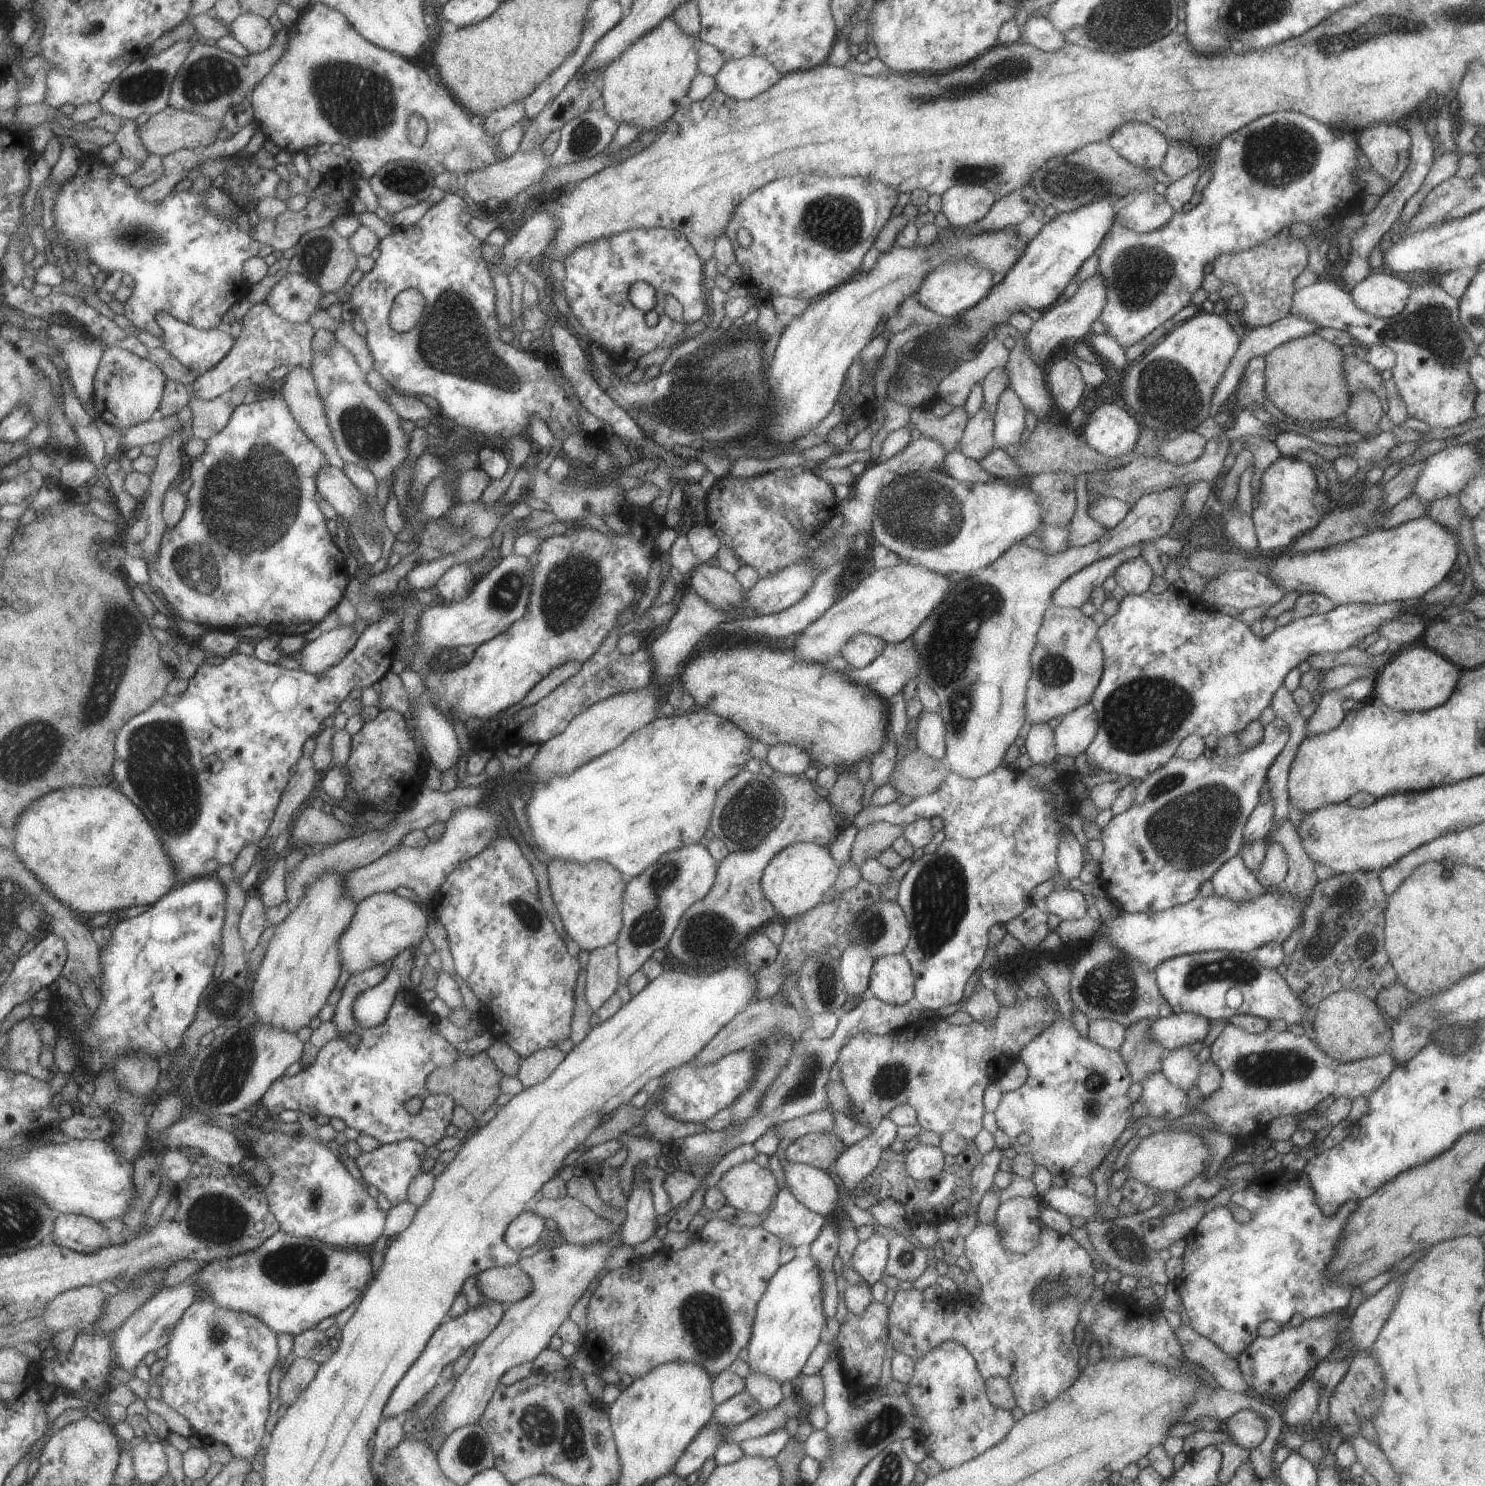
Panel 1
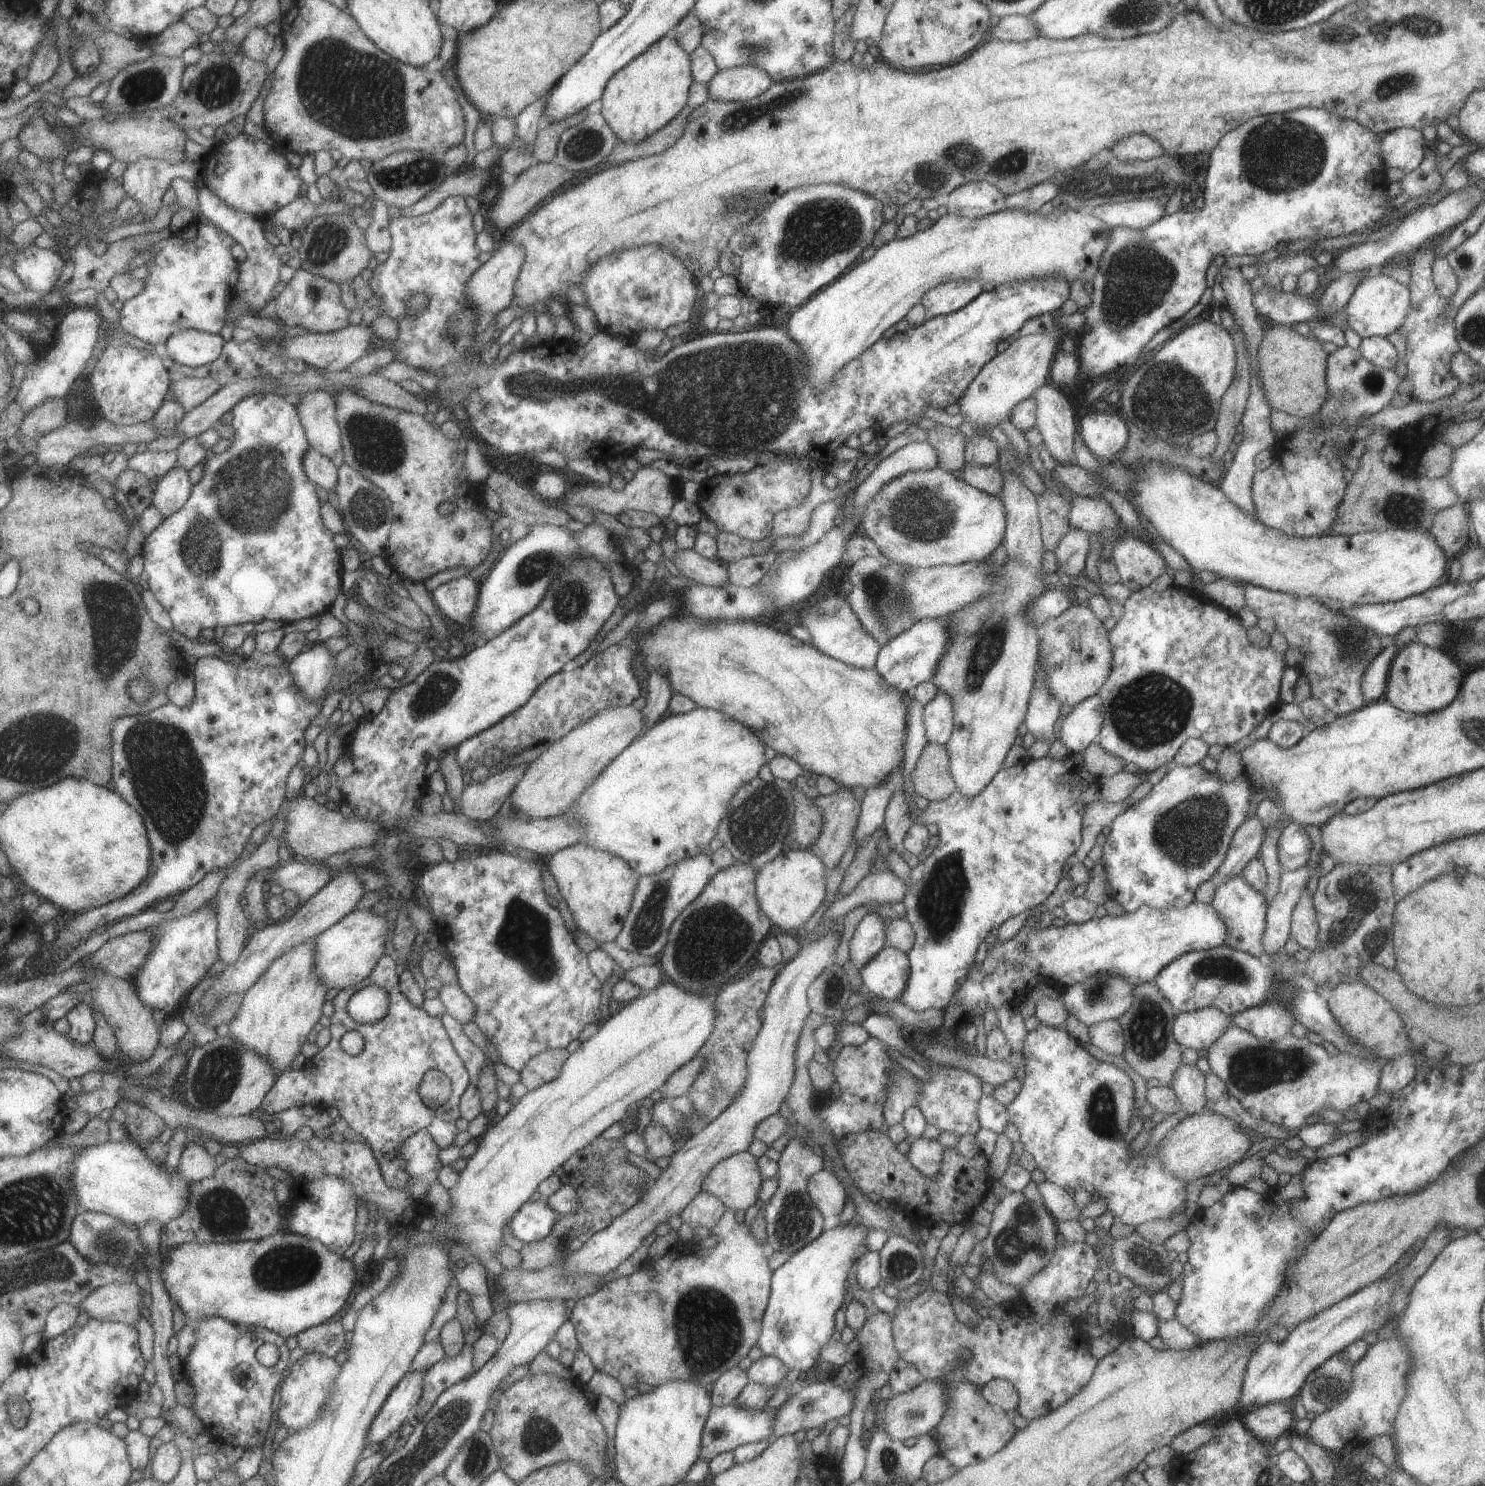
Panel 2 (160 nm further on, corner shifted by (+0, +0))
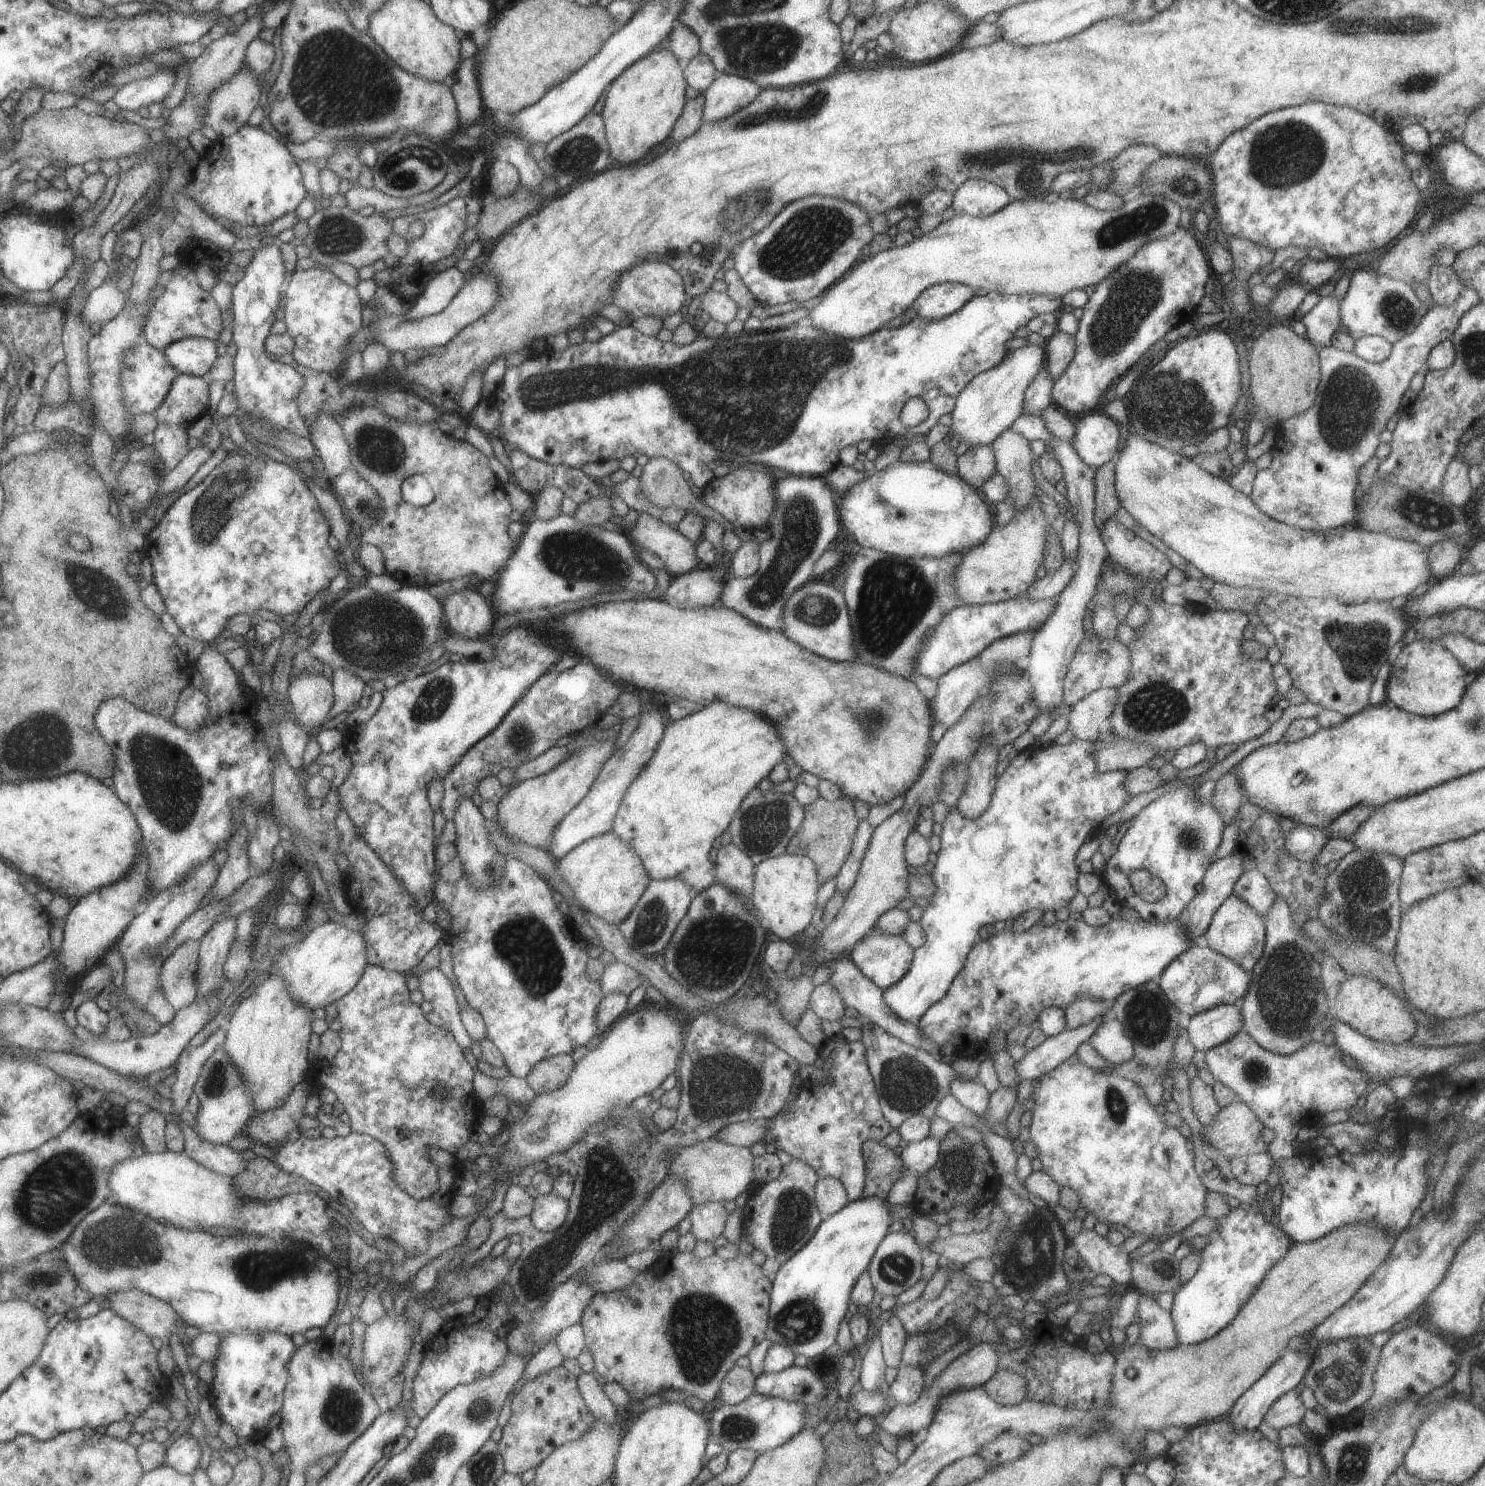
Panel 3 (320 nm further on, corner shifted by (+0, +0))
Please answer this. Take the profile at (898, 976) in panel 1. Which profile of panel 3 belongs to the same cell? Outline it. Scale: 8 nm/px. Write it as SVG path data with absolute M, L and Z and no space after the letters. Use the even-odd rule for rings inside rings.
M872 930L852 947L849 958L867 980L885 990L907 973L913 950L901 935L879 934L879 930Z

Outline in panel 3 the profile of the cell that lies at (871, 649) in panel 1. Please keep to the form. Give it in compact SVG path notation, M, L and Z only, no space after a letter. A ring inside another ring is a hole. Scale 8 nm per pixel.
M817 580L805 582L791 592L784 604L781 616L783 628L780 632L785 638L827 660L857 661L855 654L858 652L853 650L853 626L849 621L849 612L843 594L832 584L823 584Z

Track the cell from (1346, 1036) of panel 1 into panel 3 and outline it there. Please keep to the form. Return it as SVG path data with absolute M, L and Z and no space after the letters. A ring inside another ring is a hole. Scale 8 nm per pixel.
M1346 976L1341 982L1337 996L1329 1003L1330 1012L1340 1022L1347 1024L1362 1036L1383 1044L1395 1046L1409 1042L1416 1030L1416 1022L1411 1012L1405 1008L1403 1000L1397 998L1393 990L1381 986L1377 980L1361 976Z

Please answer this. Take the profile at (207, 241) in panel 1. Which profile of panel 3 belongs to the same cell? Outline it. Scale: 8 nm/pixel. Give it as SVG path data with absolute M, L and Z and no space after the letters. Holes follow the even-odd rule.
M181 253L180 263L173 269L173 276L164 286L163 294L153 304L151 314L147 314L147 324L143 328L143 336L155 348L164 351L171 344L190 337L204 337L219 341L223 332L223 316L215 296L201 288L195 264L191 261L192 254Z

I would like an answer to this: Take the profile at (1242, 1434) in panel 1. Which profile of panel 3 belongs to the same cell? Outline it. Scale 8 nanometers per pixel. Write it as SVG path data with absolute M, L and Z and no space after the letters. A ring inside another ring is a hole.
M1293 1389L1277 1398L1267 1408L1262 1423L1276 1432L1281 1430L1281 1428L1287 1428L1287 1426L1302 1425L1301 1419L1306 1409L1303 1407L1299 1395Z

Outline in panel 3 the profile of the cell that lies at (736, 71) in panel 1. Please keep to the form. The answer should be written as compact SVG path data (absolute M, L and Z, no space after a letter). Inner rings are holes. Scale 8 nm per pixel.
M720 74L703 92L702 120L717 122L747 106L761 88L747 78Z

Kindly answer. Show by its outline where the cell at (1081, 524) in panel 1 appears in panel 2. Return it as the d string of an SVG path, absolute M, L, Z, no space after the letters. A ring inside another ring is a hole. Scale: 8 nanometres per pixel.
M1069 529L1058 542L1053 553L1056 558L1056 573L1065 580L1083 571L1084 559L1089 550L1089 534L1079 529Z

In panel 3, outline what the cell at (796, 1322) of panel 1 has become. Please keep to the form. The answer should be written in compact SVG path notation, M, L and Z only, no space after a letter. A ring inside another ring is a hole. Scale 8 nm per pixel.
M879 1196L862 1197L855 1202L848 1202L838 1212L823 1218L809 1242L779 1266L769 1294L765 1330L765 1339L769 1340L771 1345L787 1346L793 1356L805 1356L810 1359L823 1353L836 1342L839 1323L844 1320L845 1312L853 1309L850 1303L851 1290L857 1278L870 1264L879 1242L888 1234L887 1228L892 1217L892 1213L889 1212L892 1208L890 1206Z

